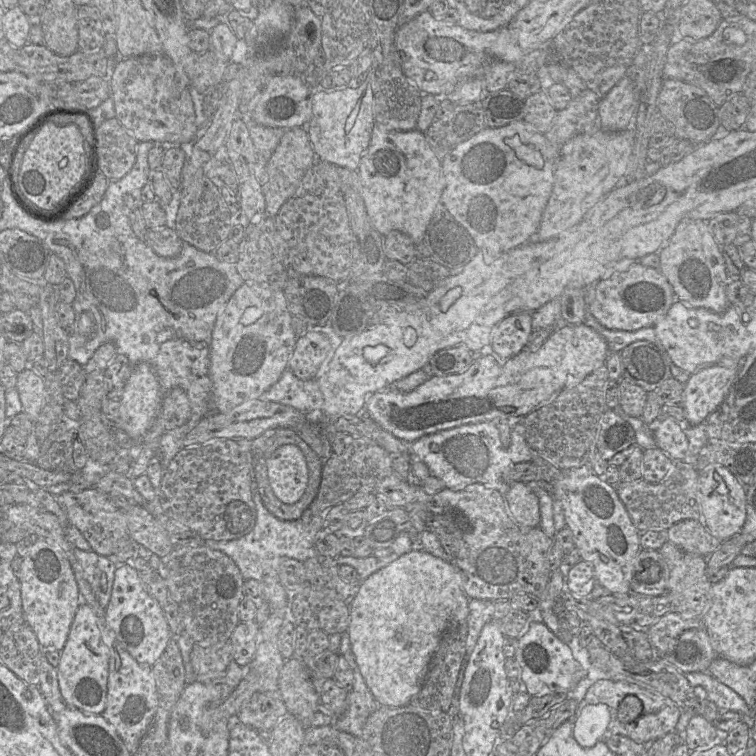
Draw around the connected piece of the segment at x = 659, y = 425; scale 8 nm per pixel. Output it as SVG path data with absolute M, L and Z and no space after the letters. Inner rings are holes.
M658 418L649 428L656 440L656 447L673 460L684 460L688 451L688 440L681 422L673 418Z

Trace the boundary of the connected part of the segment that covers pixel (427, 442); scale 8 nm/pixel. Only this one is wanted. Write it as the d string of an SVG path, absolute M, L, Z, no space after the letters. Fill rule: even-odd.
M513 416L507 420L511 423L508 447L502 445L499 432L492 422L482 422L422 436L409 443L410 453L426 464L431 475L441 480L445 488L459 491L469 484L479 483L504 496L510 488L510 484L502 479L504 471L516 463L532 460L531 450L525 440L523 416Z

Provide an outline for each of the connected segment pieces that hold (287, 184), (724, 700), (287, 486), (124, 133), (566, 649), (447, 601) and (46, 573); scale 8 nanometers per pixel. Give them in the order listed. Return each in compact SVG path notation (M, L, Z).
M303 127L286 129L266 164L266 182L262 185L266 213L275 217L281 206L295 193L307 170L317 161L307 131Z
M689 672L684 675L692 687L703 687L707 693L707 699L713 702L720 711L736 711L749 718L754 716L754 710L742 697L708 672Z
M293 444L279 447L267 460L270 485L276 497L285 504L294 504L303 496L309 481L306 458Z
M117 117L97 126L99 170L110 180L123 178L133 167L137 157L137 139L119 122Z
M530 621L518 638L515 658L521 667L521 681L531 696L566 695L576 688L586 673L568 644L556 637L541 621Z
M412 549L408 553L399 556L389 565L381 568L361 582L359 592L350 605L350 623L347 631L360 672L380 706L398 708L406 706L411 702L423 687L428 674L430 661L440 644L442 636L451 627L466 624L468 612L469 598L463 590L459 574L454 564L451 561L445 561L421 549Z
M39 538L28 555L21 558L18 579L21 585L22 613L43 649L62 650L81 604L73 569L60 547L44 538Z

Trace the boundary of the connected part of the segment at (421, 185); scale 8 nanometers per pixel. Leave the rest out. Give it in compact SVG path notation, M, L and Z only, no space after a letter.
M375 124L357 173L360 177L363 202L373 227L382 235L391 230L399 230L407 234L415 244L421 243L441 194L441 160L433 153L424 132L416 128L410 131L387 130Z

